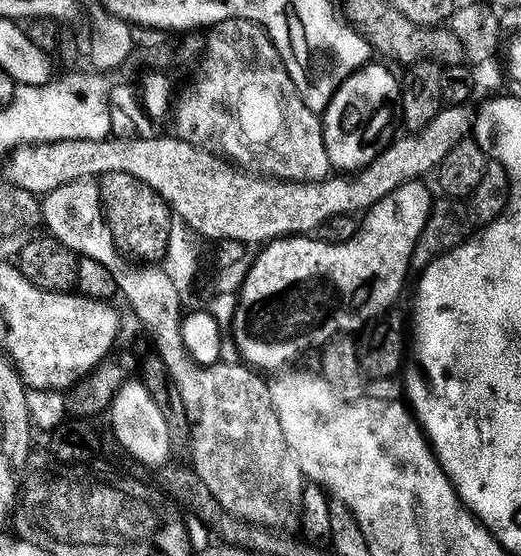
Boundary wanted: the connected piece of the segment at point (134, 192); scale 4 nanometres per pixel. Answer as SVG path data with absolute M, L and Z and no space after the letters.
M120 173L105 175L101 179L101 188L107 222L110 223L122 252L132 258L140 257L138 260L143 263L162 262L169 247L173 214L161 195L157 195L153 187L141 183L141 179Z

